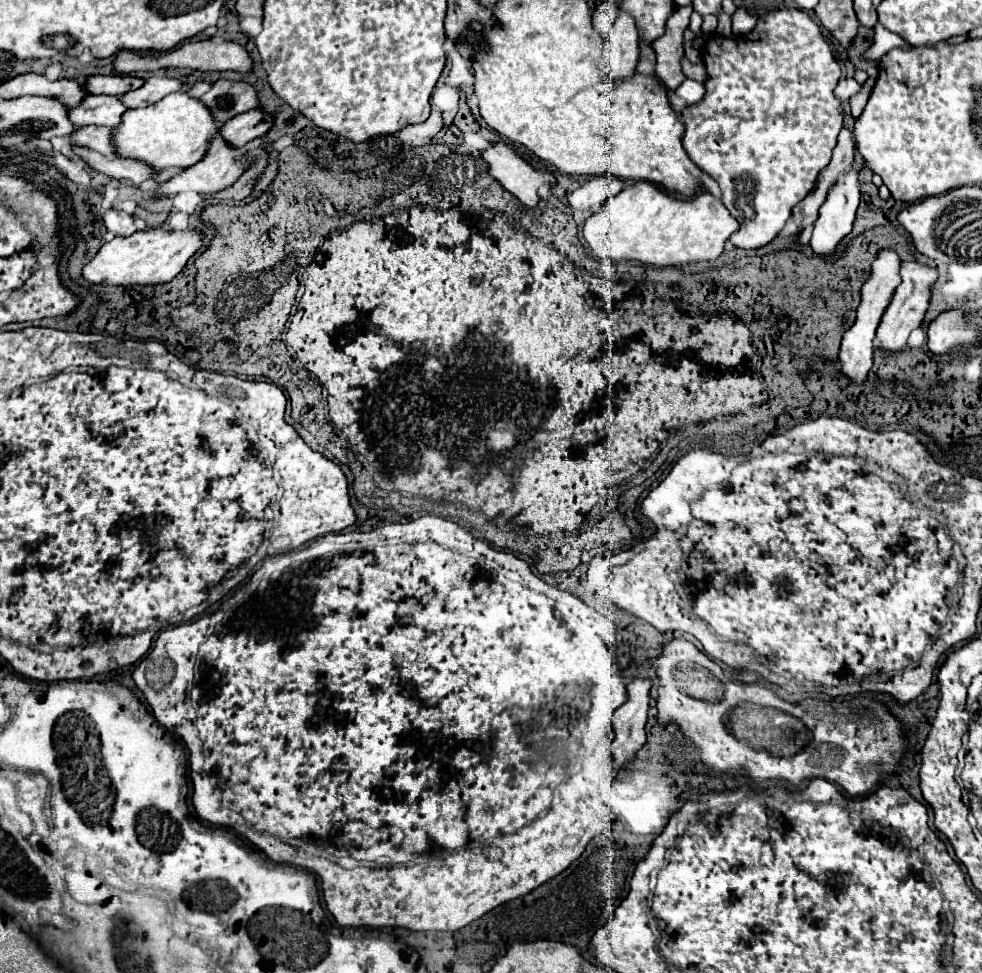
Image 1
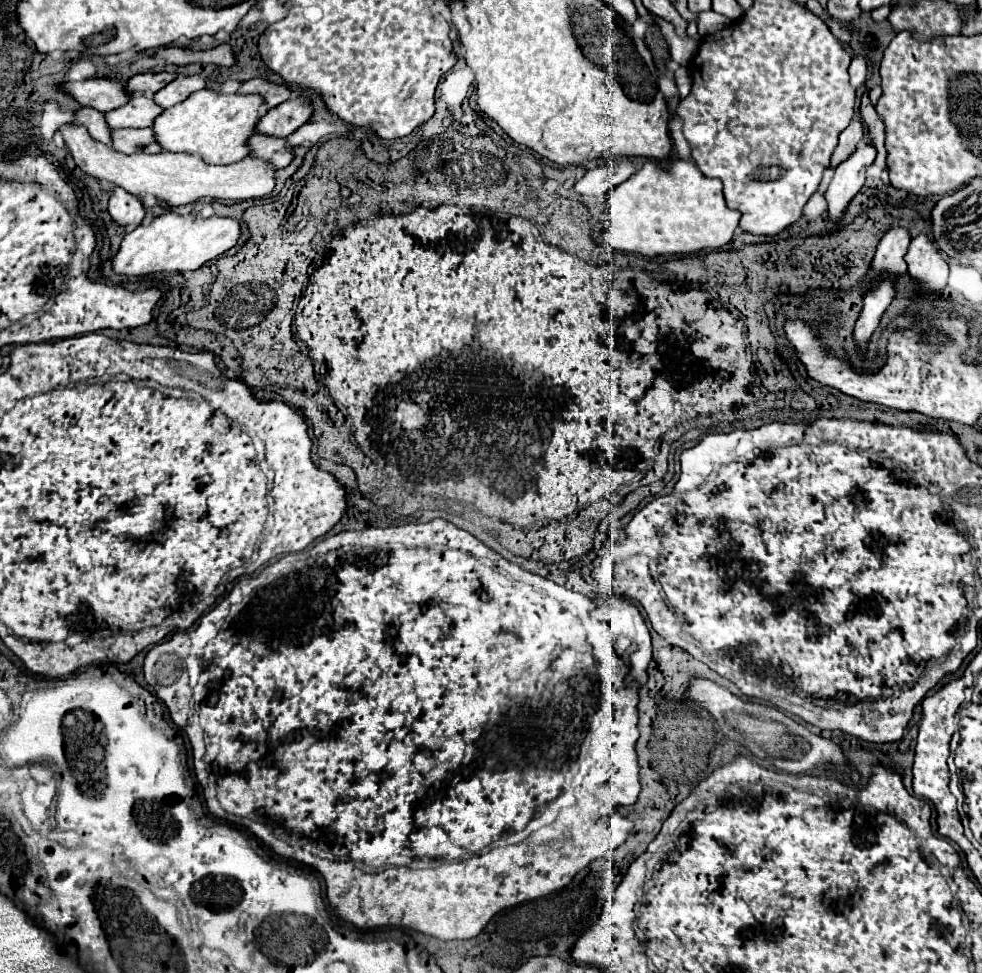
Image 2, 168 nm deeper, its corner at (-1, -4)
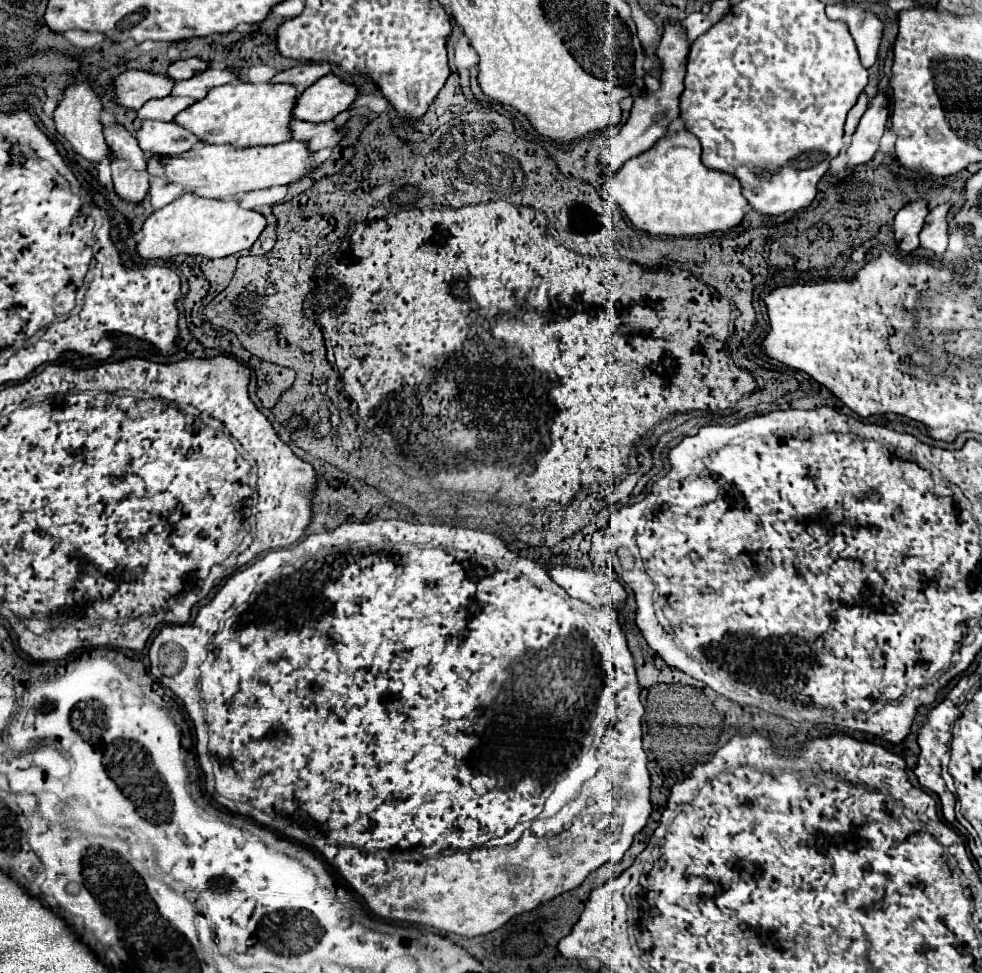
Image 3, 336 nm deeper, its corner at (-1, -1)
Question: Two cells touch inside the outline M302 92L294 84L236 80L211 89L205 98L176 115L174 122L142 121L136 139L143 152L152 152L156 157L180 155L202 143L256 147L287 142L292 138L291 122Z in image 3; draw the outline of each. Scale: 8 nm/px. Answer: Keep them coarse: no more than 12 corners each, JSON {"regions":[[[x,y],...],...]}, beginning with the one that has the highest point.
{"regions":[[[236,80],[174,122],[206,144],[292,138],[302,92]],[[142,121],[136,139],[156,157],[180,155],[202,144],[185,127]]]}

